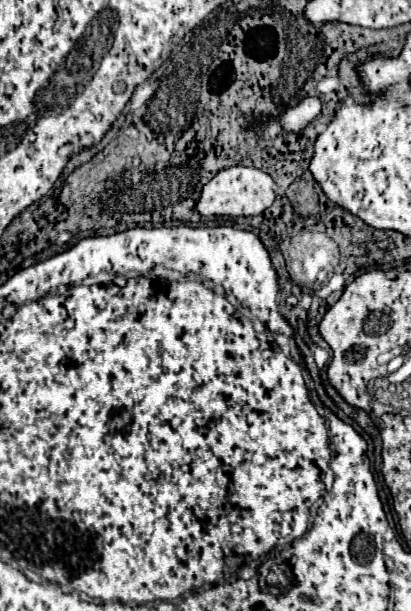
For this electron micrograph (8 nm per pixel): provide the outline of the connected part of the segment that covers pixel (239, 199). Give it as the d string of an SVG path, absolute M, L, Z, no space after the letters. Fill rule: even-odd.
M232 166L220 170L204 188L194 204L200 216L258 216L275 201L274 181L266 172L248 166Z

